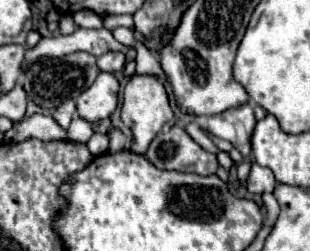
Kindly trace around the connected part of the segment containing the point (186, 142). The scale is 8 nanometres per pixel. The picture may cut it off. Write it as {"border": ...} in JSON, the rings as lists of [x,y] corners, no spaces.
{"border":[[[172,126],[168,132],[160,132],[146,158],[160,170],[196,172],[196,174],[216,174],[218,160],[214,154],[200,148],[180,126]]]}

